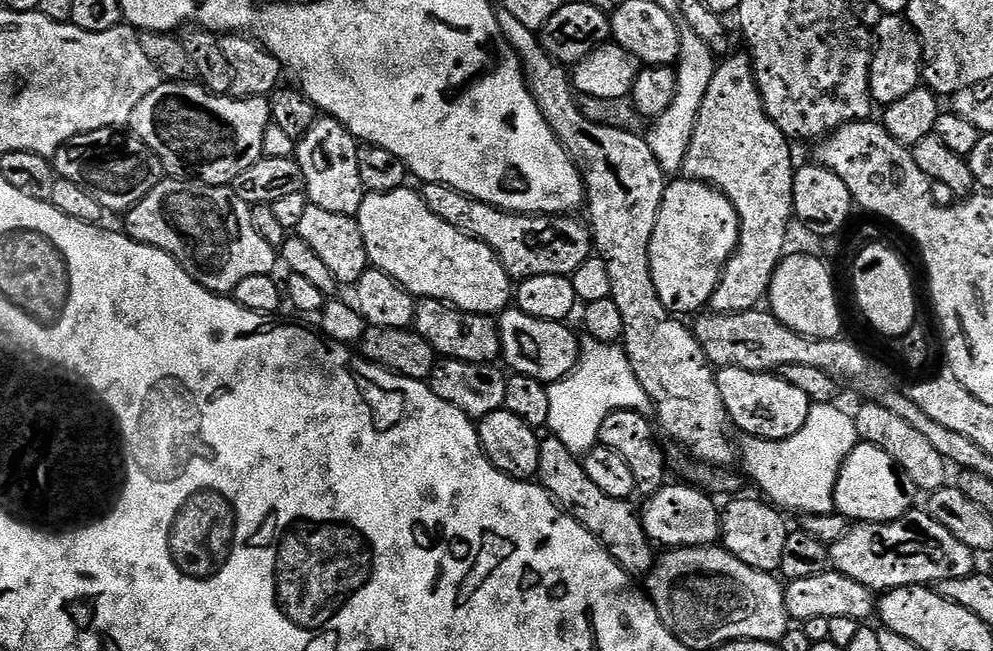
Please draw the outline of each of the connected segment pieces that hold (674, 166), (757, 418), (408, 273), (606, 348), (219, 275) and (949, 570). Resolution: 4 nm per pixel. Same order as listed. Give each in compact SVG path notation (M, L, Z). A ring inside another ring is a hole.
M687 26L681 27L676 97L674 102L670 104L670 110L666 110L666 114L655 117L653 124L656 125L653 126L652 133L650 133L650 128L646 136L650 150L654 150L654 156L664 167L665 173L676 174L684 167L684 156L688 153L688 143L692 141L692 131L696 125L698 110L702 106L702 98L706 94L710 82L716 76L717 67L717 57L712 49L706 46L706 42L702 42L700 35Z
M722 368L717 371L716 381L728 415L737 429L752 438L781 440L798 434L806 426L806 418L812 409L812 399L798 388L790 386L778 374L771 371L751 372L745 368Z
M411 187L395 188L393 192L368 192L362 206L356 211L356 221L360 223L362 238L366 242L366 254L375 267L395 278L402 287L417 298L442 300L463 312L499 314L514 300L514 280L504 268L500 257L486 242L475 236L467 236L450 222L442 222L426 206L419 191L411 192Z
M591 338L582 344L580 361L576 368L560 380L548 385L550 418L547 427L564 443L566 450L583 454L591 450L600 439L602 422L620 408L644 410L650 401L642 382L634 374L623 347L600 344Z
M165 178L160 181L158 186L154 186L154 190L150 190L150 194L146 194L146 198L142 198L142 202L138 202L133 208L128 209L126 215L123 217L123 220L125 220L122 228L130 239L136 240L139 244L154 246L158 250L162 250L166 254L173 256L203 288L208 288L217 294L232 294L235 293L238 282L244 281L245 278L254 278L254 274L272 276L273 273L275 273L276 264L278 268L277 249L275 252L275 250L272 249L271 242L256 229L256 220L252 217L252 212L254 212L253 205L247 204L246 201L238 195L235 187L221 186L219 184L203 184L201 180L191 178Z
M910 510L899 520L885 524L853 523L845 535L831 545L831 567L873 590L905 588L911 584L932 586L942 580L973 575L977 571L977 553L927 511L916 511Z

